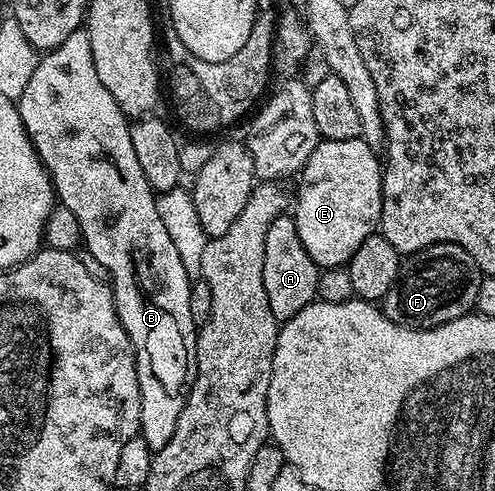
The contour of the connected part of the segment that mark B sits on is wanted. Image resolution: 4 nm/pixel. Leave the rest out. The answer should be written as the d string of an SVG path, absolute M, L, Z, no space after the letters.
M84 27L76 28L71 34L67 34L67 38L63 38L63 42L59 46L48 49L38 59L35 74L31 74L31 82L27 82L27 90L23 90L21 95L19 111L29 140L33 143L33 149L36 150L37 157L49 174L49 181L53 184L56 199L63 206L67 206L67 210L71 210L71 214L75 214L75 218L79 218L84 251L89 251L88 255L91 259L99 262L99 266L105 268L106 277L111 281L113 301L117 307L117 313L131 338L131 346L137 351L137 377L139 378L139 394L141 395L141 431L139 434L153 453L163 450L163 446L167 446L167 442L171 442L171 434L175 434L179 414L187 402L189 391L193 388L197 362L198 329L194 327L190 315L191 274L183 266L182 259L179 258L178 251L175 250L175 244L171 242L171 236L167 234L167 228L163 226L163 220L159 218L157 196L152 186L147 182L143 169L139 167L139 158L135 158L135 146L131 146L131 134L129 133L130 121L119 106L119 102L115 102L115 98L111 98L111 90L107 90L107 86L103 86L103 81L99 79L99 74L95 71L95 62L91 54L91 38Z

